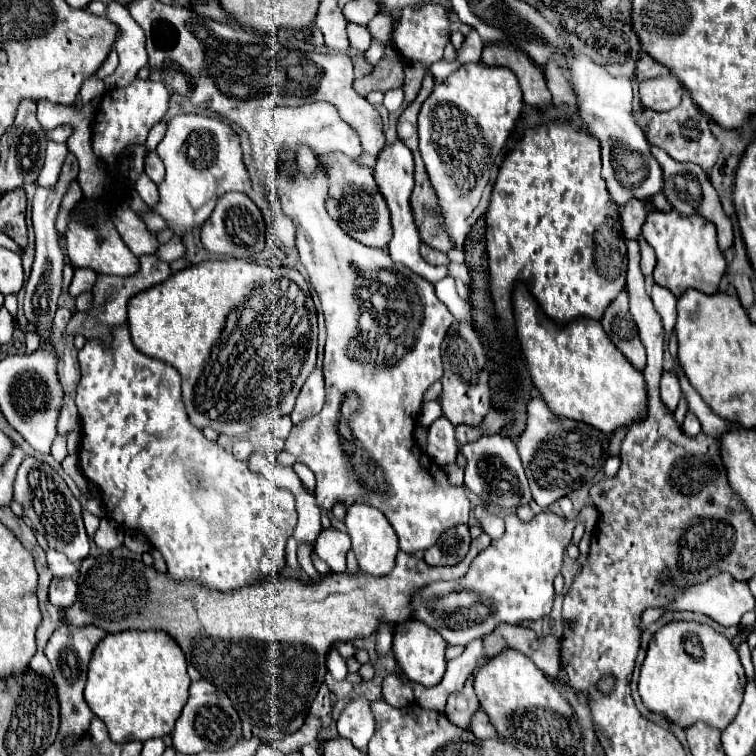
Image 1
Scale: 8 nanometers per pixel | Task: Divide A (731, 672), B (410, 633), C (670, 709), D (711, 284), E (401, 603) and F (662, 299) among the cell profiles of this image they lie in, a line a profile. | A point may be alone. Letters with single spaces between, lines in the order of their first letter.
A C
B
D
E
F

